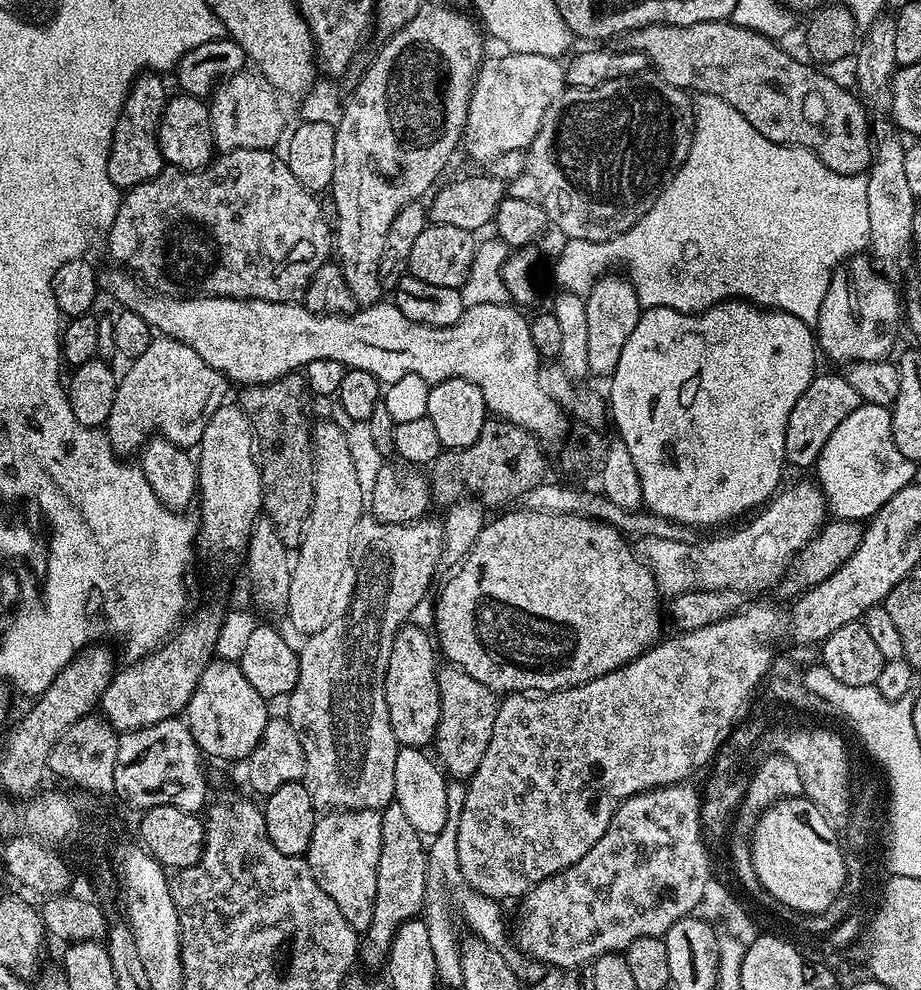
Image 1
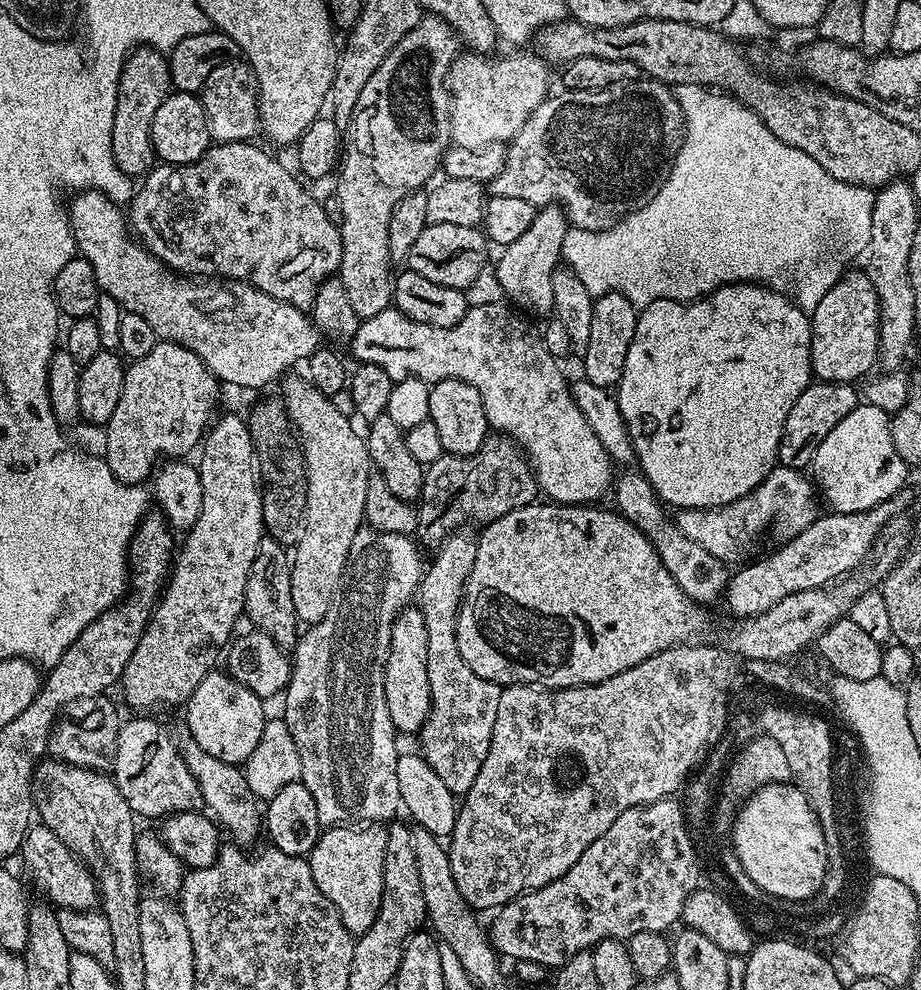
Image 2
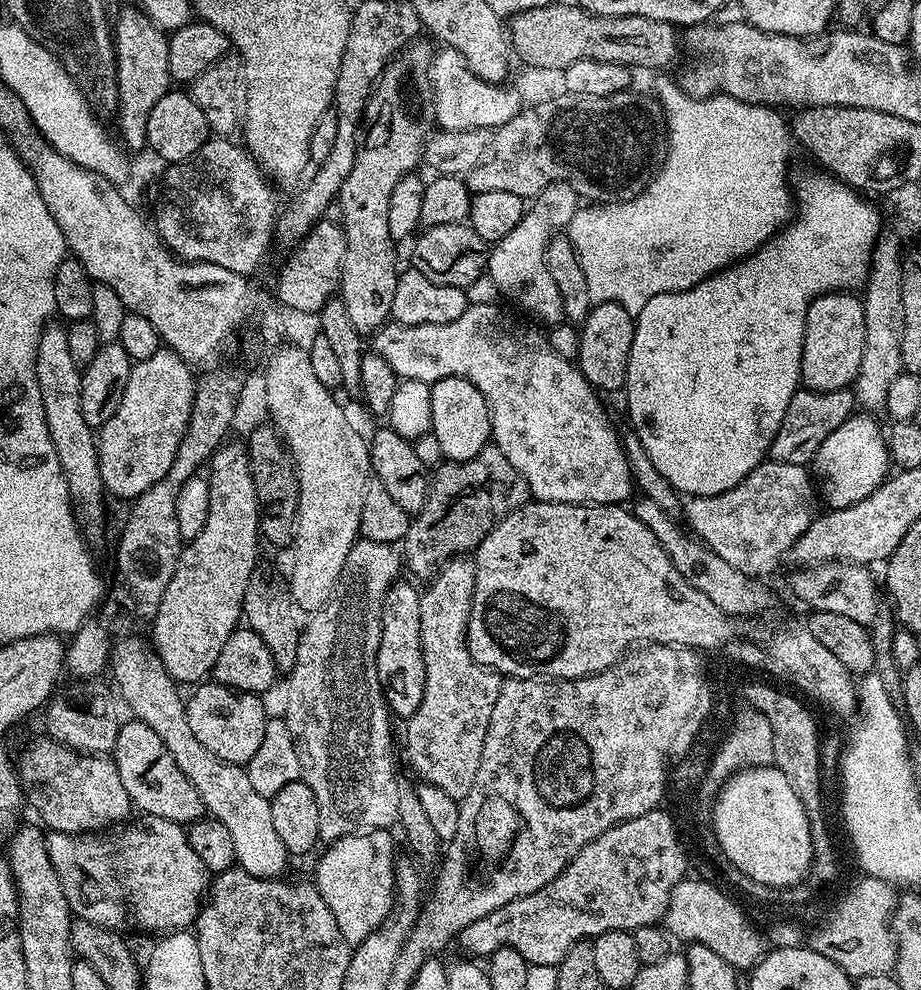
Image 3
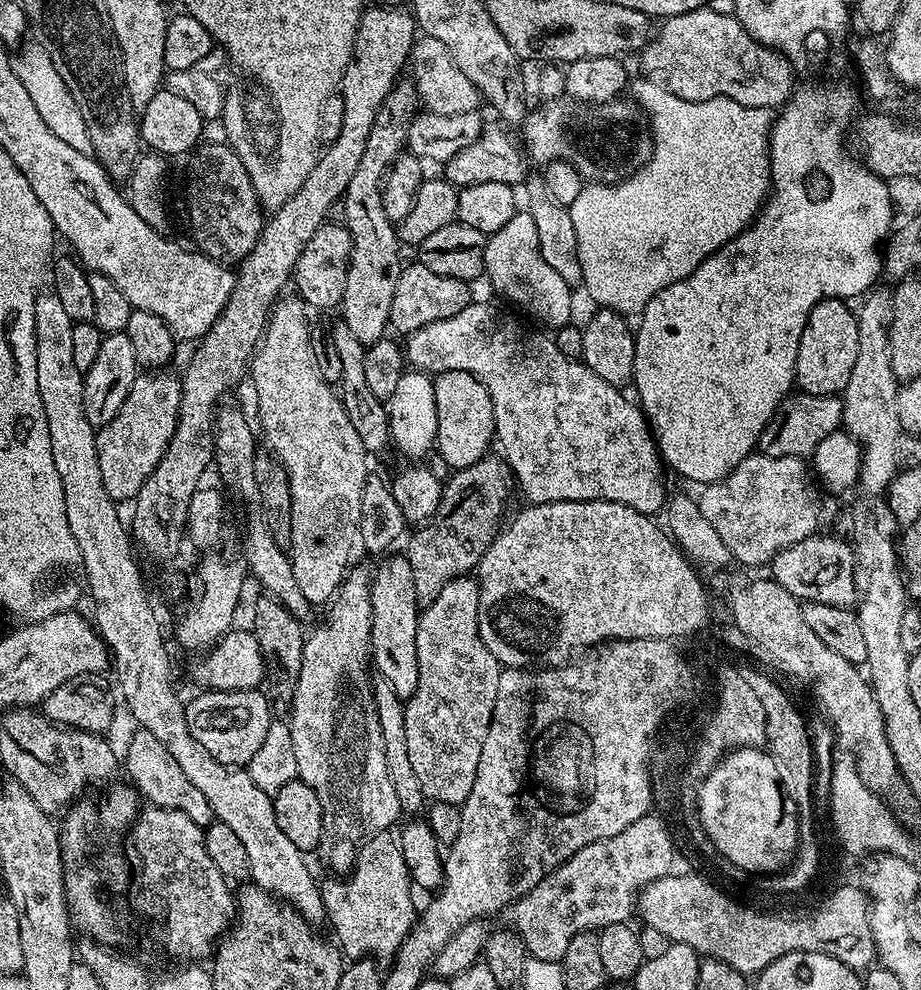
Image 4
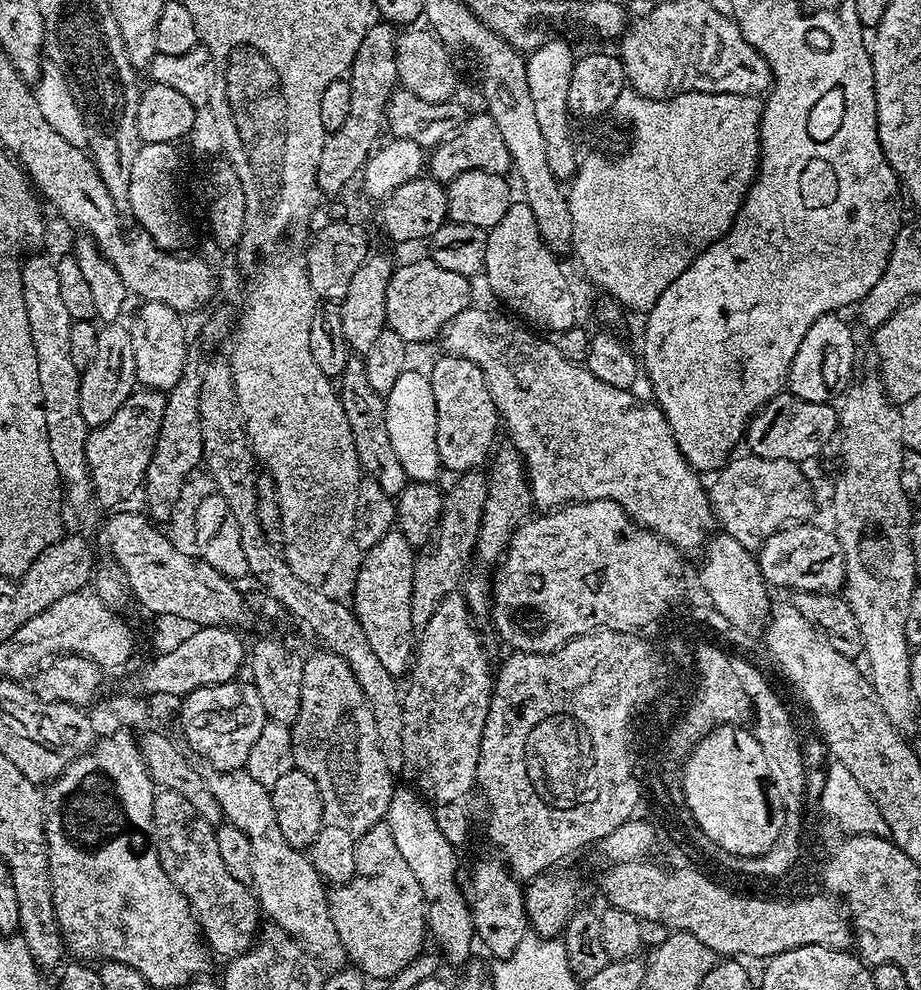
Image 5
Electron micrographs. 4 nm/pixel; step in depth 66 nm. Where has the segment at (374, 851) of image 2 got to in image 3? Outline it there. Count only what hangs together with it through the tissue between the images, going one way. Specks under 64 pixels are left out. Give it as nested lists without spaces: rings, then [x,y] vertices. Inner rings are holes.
[[[373,828],[370,832],[357,832],[355,836],[343,836],[340,840],[333,840],[327,845],[328,848],[320,856],[320,861],[316,864],[316,877],[314,883],[316,888],[322,894],[322,898],[326,902],[326,906],[330,906],[330,914],[334,914],[334,922],[338,922],[338,930],[340,937],[350,946],[361,944],[371,932],[382,926],[382,922],[390,914],[392,903],[396,901],[396,862],[398,853],[396,853],[396,844],[392,841],[393,833],[387,828]]]

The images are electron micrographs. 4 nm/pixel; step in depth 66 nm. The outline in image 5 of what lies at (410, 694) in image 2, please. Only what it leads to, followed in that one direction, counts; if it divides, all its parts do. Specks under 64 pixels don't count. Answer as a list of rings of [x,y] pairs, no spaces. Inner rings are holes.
[[[399,530],[385,532],[380,537],[380,541],[372,548],[363,553],[364,561],[360,564],[360,569],[356,572],[356,589],[352,592],[350,607],[356,613],[358,622],[366,634],[374,654],[378,654],[378,659],[382,661],[382,666],[391,676],[403,677],[404,671],[409,671],[414,660],[414,629],[410,622],[410,594],[412,593],[412,583],[414,582],[414,566],[416,565],[417,553],[406,542],[406,538]]]

